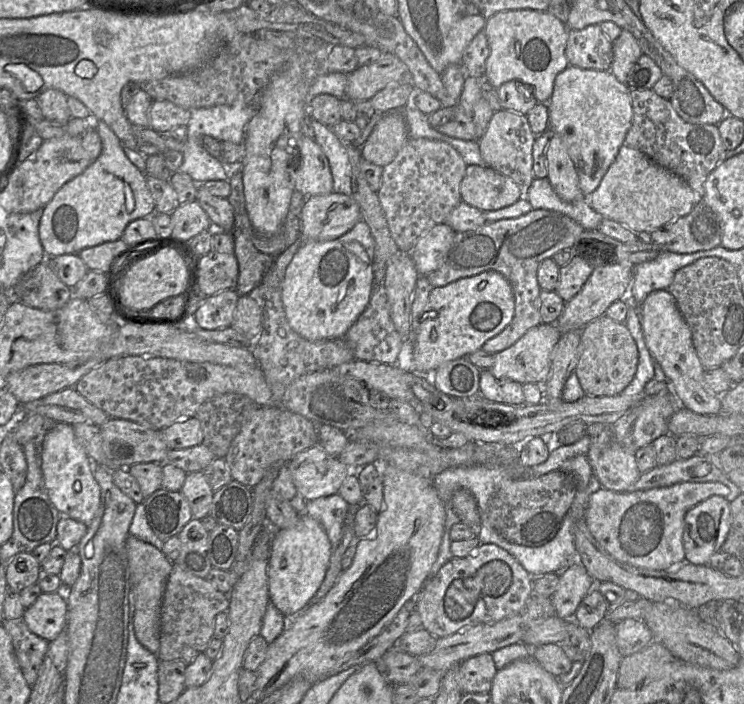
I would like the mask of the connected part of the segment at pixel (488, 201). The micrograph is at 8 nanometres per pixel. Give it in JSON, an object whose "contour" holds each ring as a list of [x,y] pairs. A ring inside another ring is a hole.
{"contour":[[[467,165],[460,195],[470,206],[493,211],[514,204],[522,197],[522,190],[511,178],[488,166]]]}

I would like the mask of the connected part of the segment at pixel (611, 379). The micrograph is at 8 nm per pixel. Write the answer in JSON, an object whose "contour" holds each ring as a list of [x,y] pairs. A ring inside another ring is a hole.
{"contour":[[[604,314],[581,329],[579,358],[575,373],[585,394],[590,396],[620,394],[633,379],[637,364],[637,346],[624,323],[612,320]]]}

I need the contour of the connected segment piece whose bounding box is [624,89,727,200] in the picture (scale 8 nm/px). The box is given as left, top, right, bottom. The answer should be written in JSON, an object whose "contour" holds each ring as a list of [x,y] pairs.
{"contour":[[[652,89],[630,90],[630,99],[633,116],[624,144],[641,151],[658,165],[684,179],[702,200],[708,175],[727,156],[718,125],[685,122],[670,101],[658,96]]]}

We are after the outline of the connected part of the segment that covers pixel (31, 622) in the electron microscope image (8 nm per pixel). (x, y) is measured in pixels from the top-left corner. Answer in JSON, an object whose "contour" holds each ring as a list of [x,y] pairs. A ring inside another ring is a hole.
{"contour":[[[63,590],[41,593],[24,611],[23,619],[31,632],[48,641],[66,630],[68,604]]]}

